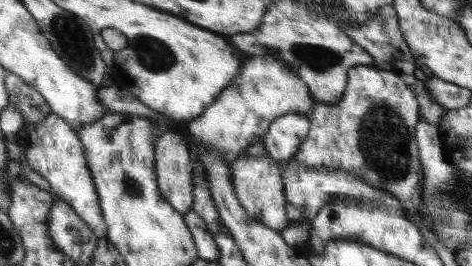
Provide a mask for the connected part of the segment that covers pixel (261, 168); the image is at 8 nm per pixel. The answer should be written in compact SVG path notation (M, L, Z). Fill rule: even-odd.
M245 154L231 162L230 169L236 199L250 218L260 221L261 224L274 231L281 232L285 229L288 226L285 212L287 201L284 194L282 170L278 163L274 162L270 156L251 157Z

